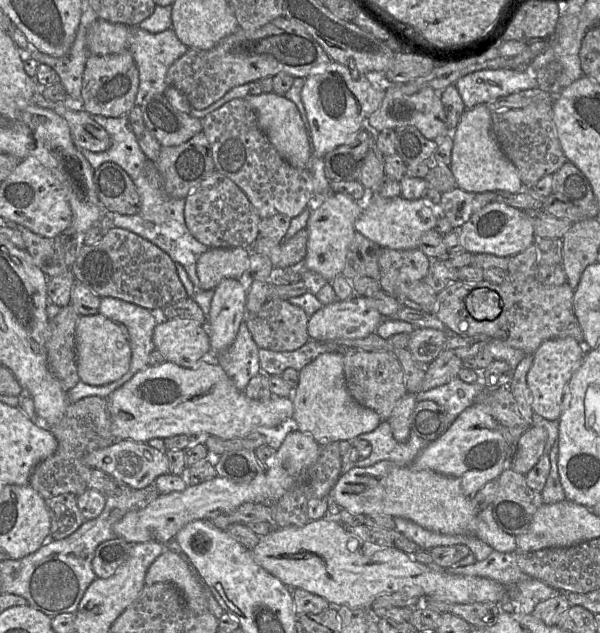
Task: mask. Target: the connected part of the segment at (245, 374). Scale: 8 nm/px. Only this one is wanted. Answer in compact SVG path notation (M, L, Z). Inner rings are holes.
M242 322L232 345L220 354L209 356L219 364L233 384L244 391L251 378L261 373L259 347L245 322Z

